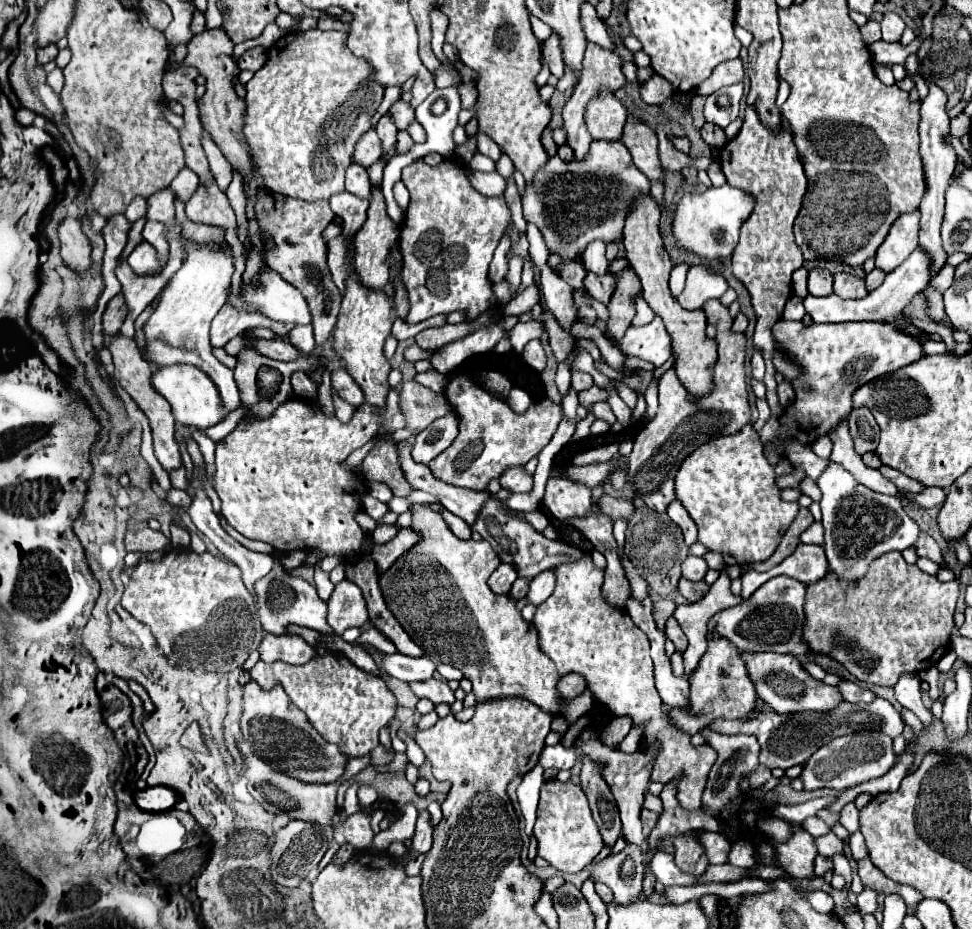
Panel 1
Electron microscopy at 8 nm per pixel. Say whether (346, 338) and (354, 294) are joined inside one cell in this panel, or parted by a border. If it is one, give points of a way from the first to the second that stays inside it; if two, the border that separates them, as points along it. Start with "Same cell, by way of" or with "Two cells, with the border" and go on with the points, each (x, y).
Same cell, by way of (361, 297)

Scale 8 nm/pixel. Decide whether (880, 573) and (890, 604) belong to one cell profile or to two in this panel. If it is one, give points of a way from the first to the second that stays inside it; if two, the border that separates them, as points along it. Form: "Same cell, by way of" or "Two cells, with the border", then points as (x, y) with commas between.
Same cell, by way of (888, 587)

